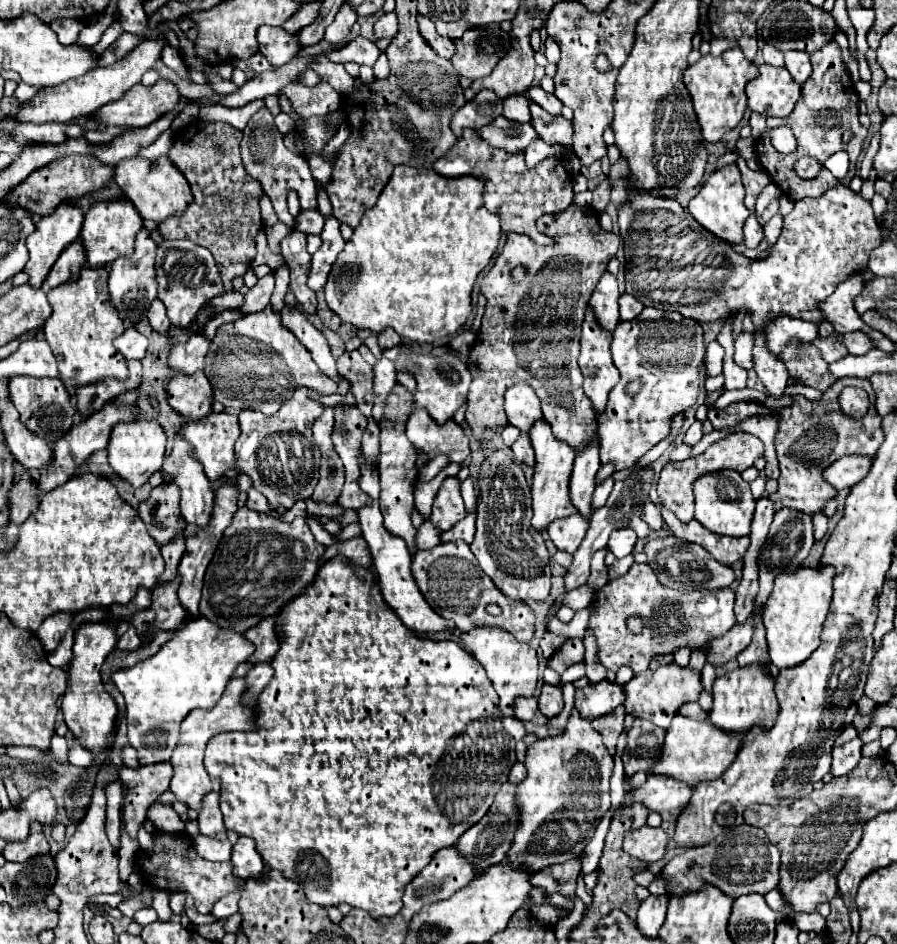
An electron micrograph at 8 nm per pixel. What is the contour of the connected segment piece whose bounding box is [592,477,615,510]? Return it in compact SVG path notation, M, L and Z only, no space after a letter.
M612 477L606 479L604 483L597 485L592 498L592 510L604 506L606 500L608 499L610 492L612 491L615 481Z

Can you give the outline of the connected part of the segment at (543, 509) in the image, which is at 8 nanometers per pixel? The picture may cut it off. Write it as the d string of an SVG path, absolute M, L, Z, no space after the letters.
M538 420L530 432L530 442L532 442L532 448L536 452L536 466L534 466L534 482L532 482L532 510L534 510L534 516L532 516L532 526L536 530L542 530L546 528L552 520L556 518L566 518L566 516L572 516L576 510L576 506L572 504L570 500L570 466L574 462L574 456L576 456L576 450L572 446L568 446L568 442L564 440L558 440L554 434L552 434L552 426L546 422L546 420Z

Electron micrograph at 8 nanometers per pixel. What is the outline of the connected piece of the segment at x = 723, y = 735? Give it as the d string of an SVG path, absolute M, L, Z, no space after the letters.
M676 714L674 722L670 724L666 738L664 738L662 758L660 758L660 762L656 762L652 766L650 772L674 776L678 780L688 782L690 786L696 786L700 780L714 780L714 778L718 778L718 774L722 774L734 762L744 736L746 736L746 732L720 730L718 726L708 722L708 718L700 722L700 720Z

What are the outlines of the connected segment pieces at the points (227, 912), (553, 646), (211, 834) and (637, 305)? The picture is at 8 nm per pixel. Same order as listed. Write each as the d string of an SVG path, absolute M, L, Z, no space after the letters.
M234 890L234 892L226 894L224 898L220 898L220 900L214 904L212 914L214 914L216 918L228 918L228 916L232 916L234 912L238 912L238 900L240 900L240 890Z
M546 632L546 634L544 634L544 638L542 638L542 642L540 642L540 648L542 648L544 656L546 656L546 658L550 658L550 656L552 656L560 646L562 646L562 642L564 642L564 638L558 638L558 636L554 636L554 634Z
M208 794L202 802L202 810L198 814L200 834L216 840L226 840L226 828L222 822L222 812L218 808L218 794Z
M630 294L620 296L620 320L634 320L642 312L642 302L638 302Z

